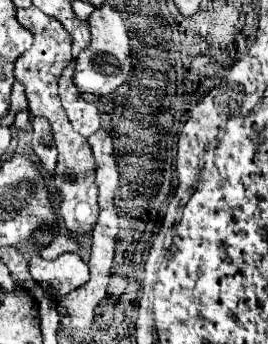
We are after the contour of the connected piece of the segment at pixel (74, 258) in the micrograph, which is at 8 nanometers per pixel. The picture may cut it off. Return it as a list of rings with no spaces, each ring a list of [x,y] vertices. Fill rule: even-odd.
[[[63,253],[53,261],[43,259],[41,255],[31,255],[29,271],[33,281],[37,281],[51,297],[61,297],[89,279],[87,263],[75,253]]]

